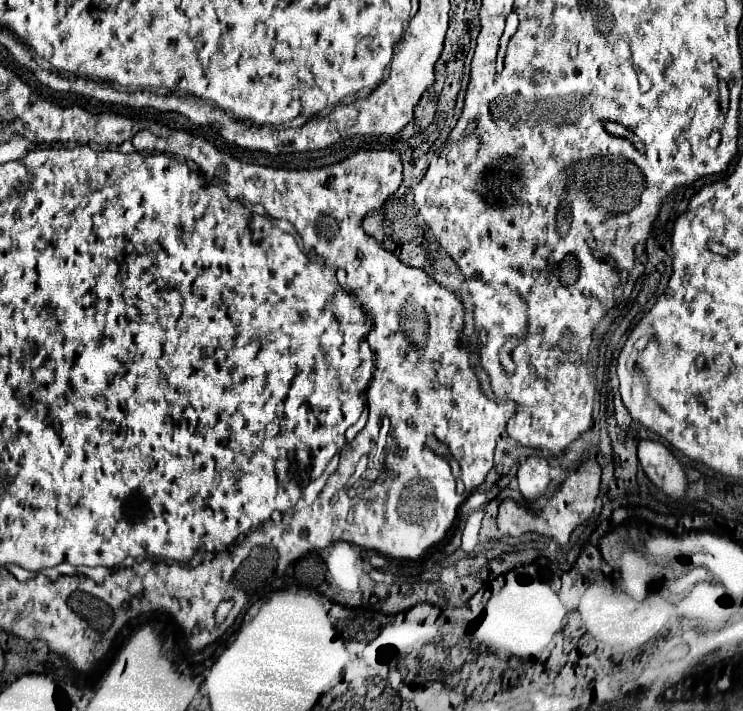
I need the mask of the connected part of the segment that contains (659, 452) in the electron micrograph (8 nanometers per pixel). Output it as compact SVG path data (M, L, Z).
M642 439L638 443L638 461L648 479L666 495L670 495L672 499L680 499L686 493L684 469L662 443Z

